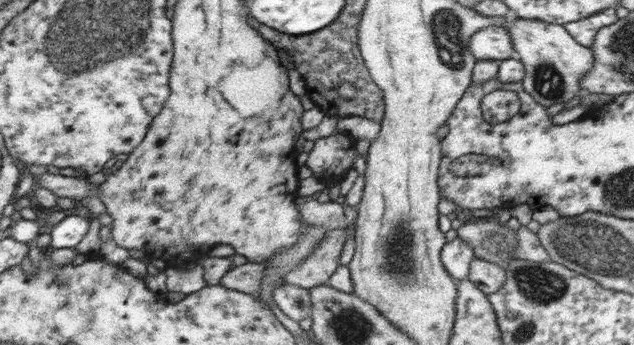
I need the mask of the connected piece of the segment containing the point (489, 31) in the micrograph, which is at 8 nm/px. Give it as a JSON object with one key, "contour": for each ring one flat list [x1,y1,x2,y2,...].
{"contour":[[494,25,483,27,471,35,470,50,476,60,516,59,511,35,506,28]]}

